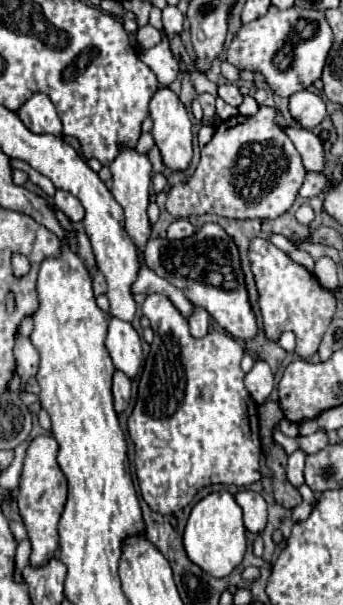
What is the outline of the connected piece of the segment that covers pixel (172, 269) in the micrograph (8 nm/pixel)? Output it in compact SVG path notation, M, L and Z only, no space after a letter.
M205 223L195 235L181 241L149 239L145 263L159 277L181 289L193 305L203 307L235 339L251 339L257 335L257 321L249 307L237 247L217 223Z

